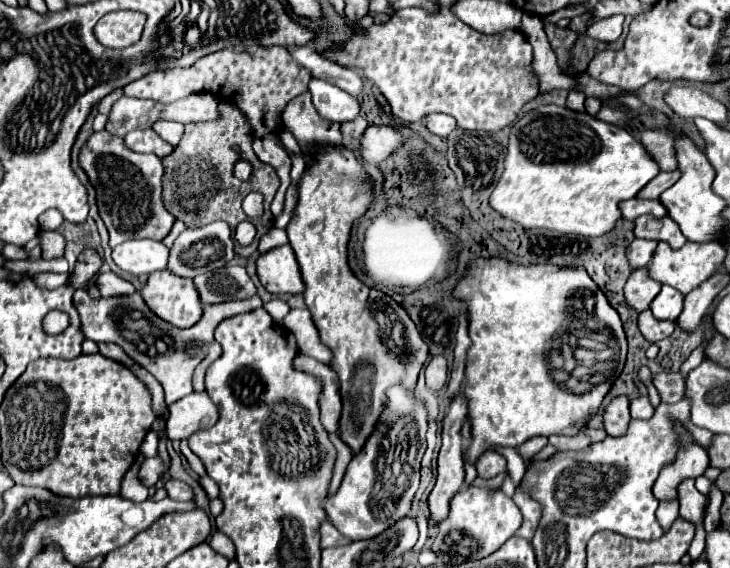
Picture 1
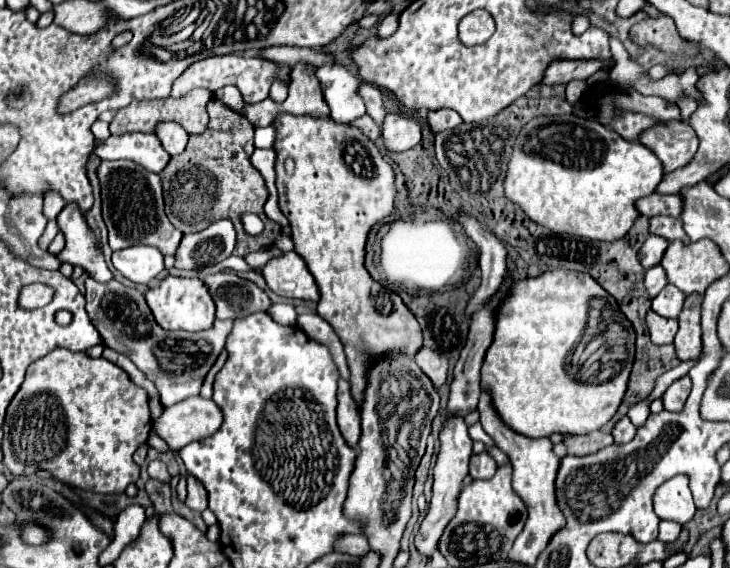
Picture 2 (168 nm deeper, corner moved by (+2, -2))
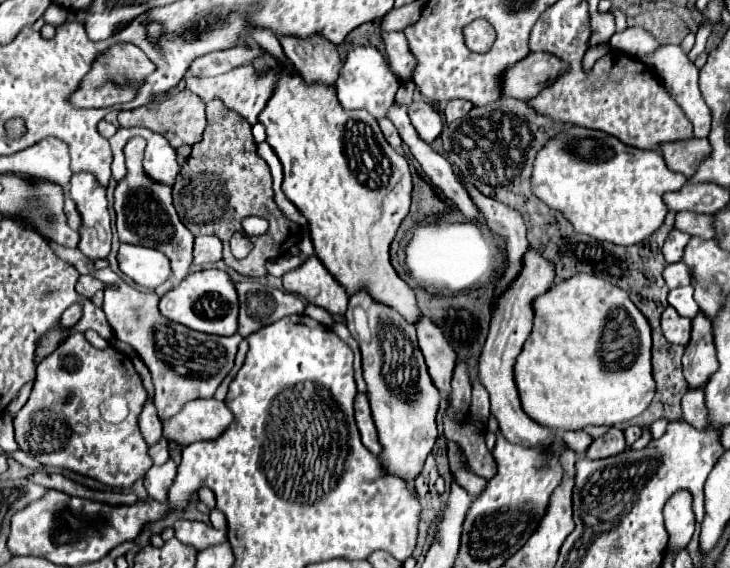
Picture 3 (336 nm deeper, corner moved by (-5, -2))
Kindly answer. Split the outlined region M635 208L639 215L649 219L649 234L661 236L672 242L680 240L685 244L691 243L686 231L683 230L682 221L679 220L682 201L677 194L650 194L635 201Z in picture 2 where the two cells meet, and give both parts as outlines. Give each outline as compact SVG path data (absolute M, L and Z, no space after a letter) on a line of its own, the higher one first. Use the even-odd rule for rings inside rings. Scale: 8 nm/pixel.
M650 194L635 201L635 208L639 215L650 219L654 216L668 216L679 218L682 210L681 195Z
M668 216L651 217L648 231L650 235L661 236L669 242L680 240L685 244L691 243L686 231L683 230L682 221L679 218Z

